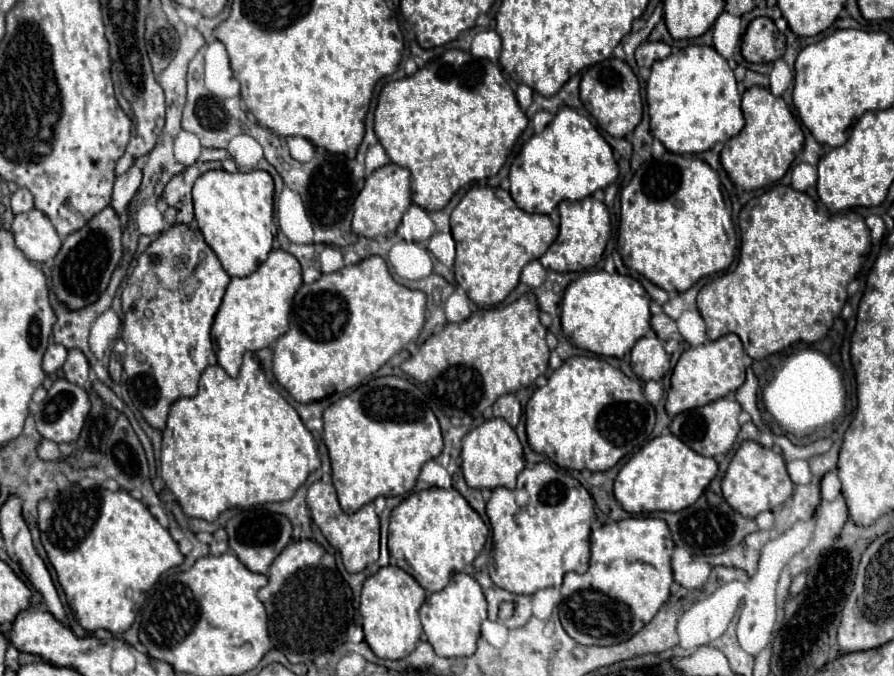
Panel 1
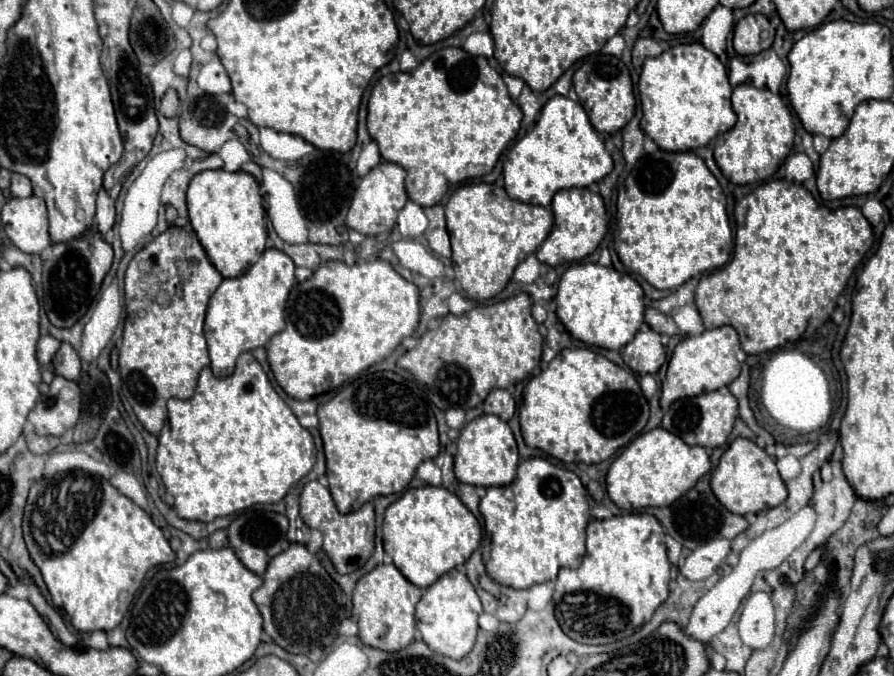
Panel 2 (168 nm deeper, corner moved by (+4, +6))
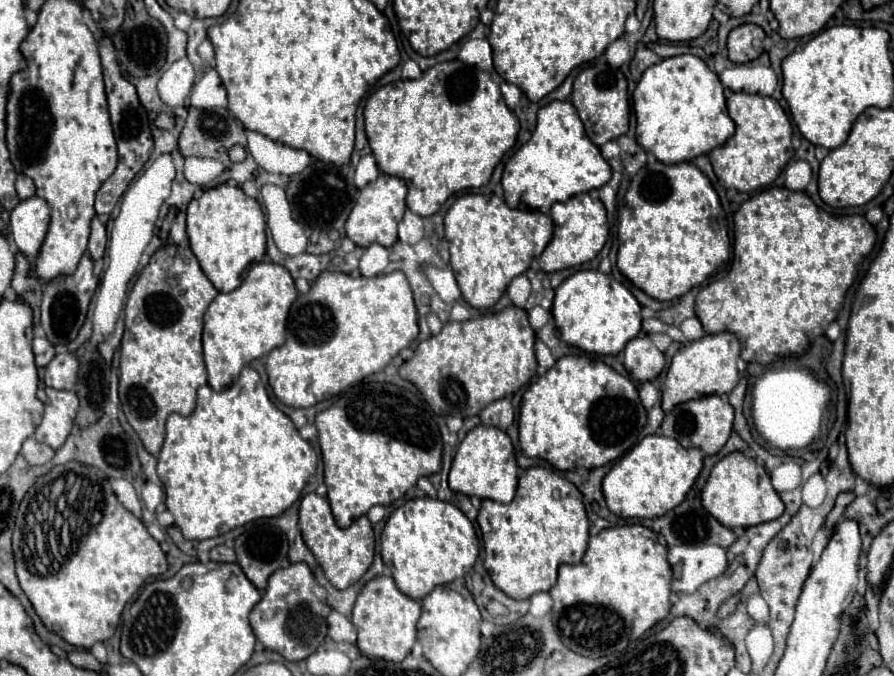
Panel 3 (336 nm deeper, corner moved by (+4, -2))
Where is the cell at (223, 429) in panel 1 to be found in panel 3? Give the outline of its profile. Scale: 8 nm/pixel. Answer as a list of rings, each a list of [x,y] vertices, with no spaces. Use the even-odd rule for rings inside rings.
[[[243,368],[239,380],[223,390],[213,392],[209,386],[197,390],[197,408],[191,416],[171,414],[167,420],[167,436],[159,454],[157,474],[165,486],[167,510],[175,516],[187,540],[207,540],[239,528],[257,518],[281,516],[297,498],[309,476],[315,472],[317,456],[305,442],[293,422],[267,396],[259,374]]]

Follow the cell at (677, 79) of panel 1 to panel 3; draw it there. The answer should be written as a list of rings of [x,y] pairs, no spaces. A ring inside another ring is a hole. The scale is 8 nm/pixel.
[[[693,54],[665,58],[649,66],[633,92],[633,112],[637,118],[637,144],[665,164],[691,162],[715,146],[725,144],[735,132],[735,124],[727,114],[723,84]]]

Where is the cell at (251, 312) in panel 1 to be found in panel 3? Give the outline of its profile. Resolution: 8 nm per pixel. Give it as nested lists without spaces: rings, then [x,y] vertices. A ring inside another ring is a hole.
[[[259,262],[249,268],[239,288],[219,294],[209,304],[203,328],[203,354],[209,374],[207,382],[213,390],[231,386],[249,362],[267,356],[273,348],[285,342],[287,314],[297,294],[299,292],[287,268],[273,262]]]

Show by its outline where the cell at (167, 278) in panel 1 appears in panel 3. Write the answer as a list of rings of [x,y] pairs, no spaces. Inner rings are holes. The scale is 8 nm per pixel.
[[[163,246],[153,256],[149,266],[139,274],[127,306],[125,306],[125,334],[121,342],[121,366],[119,366],[119,400],[123,414],[131,428],[141,438],[145,450],[153,456],[159,454],[165,440],[165,420],[177,412],[189,416],[195,410],[197,388],[207,384],[207,368],[201,350],[203,314],[217,296],[215,286],[203,274],[195,254],[187,246]]]

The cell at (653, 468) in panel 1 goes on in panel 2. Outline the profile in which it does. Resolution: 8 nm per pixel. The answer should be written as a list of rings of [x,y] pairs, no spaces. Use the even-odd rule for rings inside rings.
[[[653,428],[637,436],[611,464],[607,472],[607,494],[615,506],[623,510],[639,510],[647,506],[671,506],[681,494],[689,492],[697,480],[711,470],[705,448],[687,446],[665,428]]]

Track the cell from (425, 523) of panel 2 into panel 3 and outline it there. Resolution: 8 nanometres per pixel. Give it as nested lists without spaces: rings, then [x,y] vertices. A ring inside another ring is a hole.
[[[413,498],[399,506],[387,520],[381,534],[381,556],[391,570],[397,588],[423,600],[435,586],[449,584],[465,576],[479,554],[479,542],[469,518],[453,504],[437,498]]]

